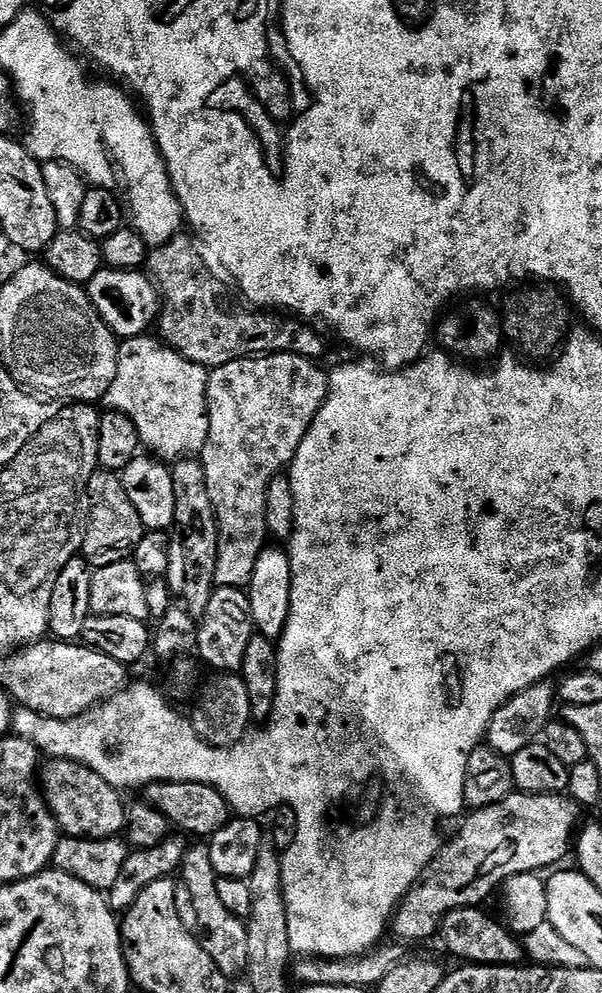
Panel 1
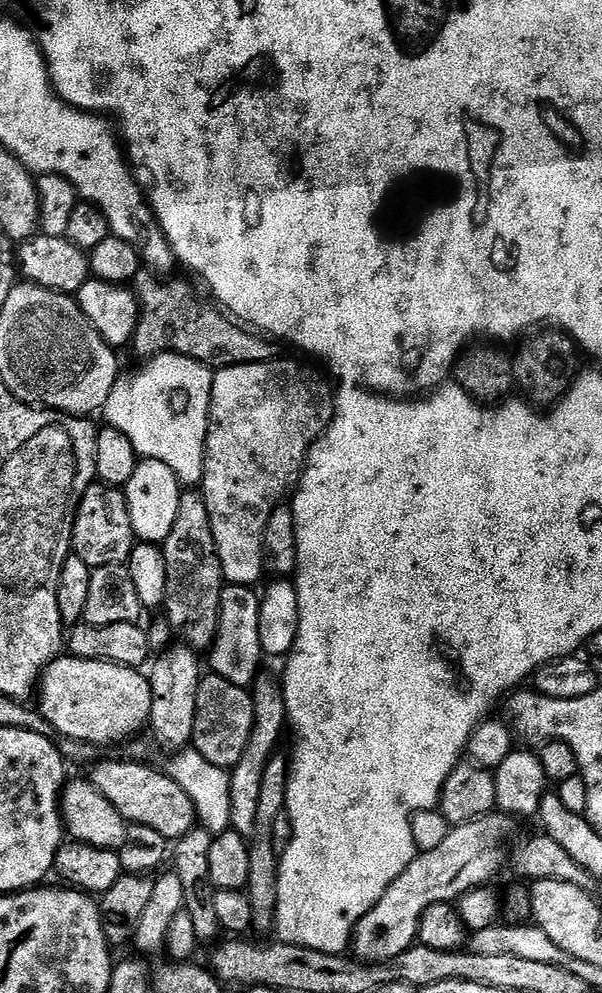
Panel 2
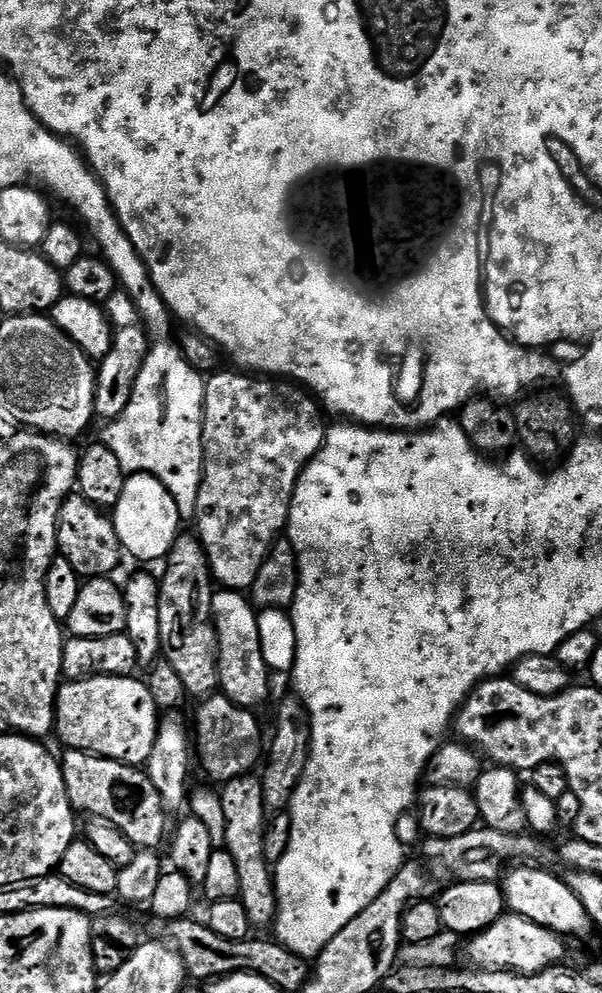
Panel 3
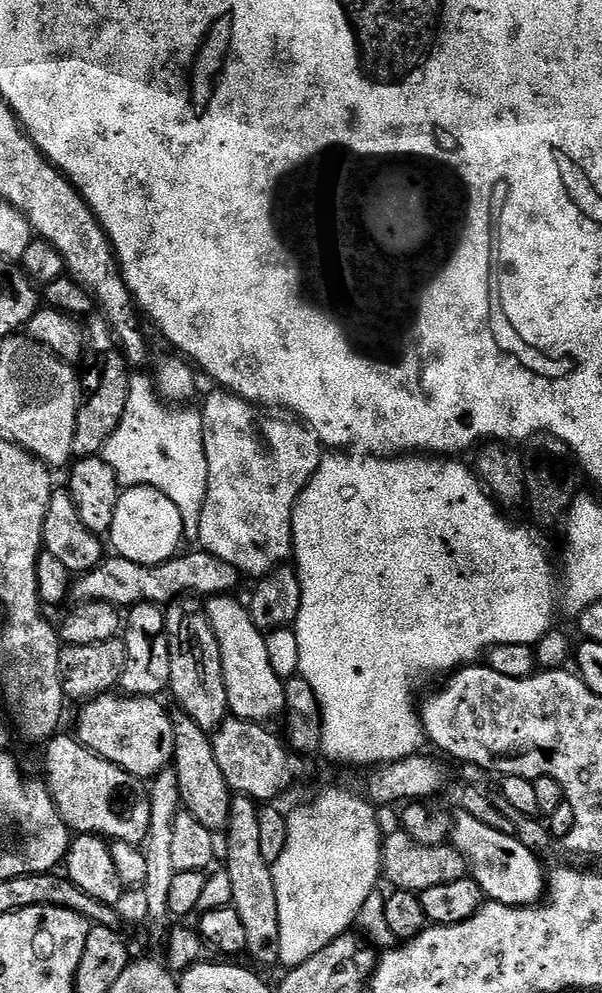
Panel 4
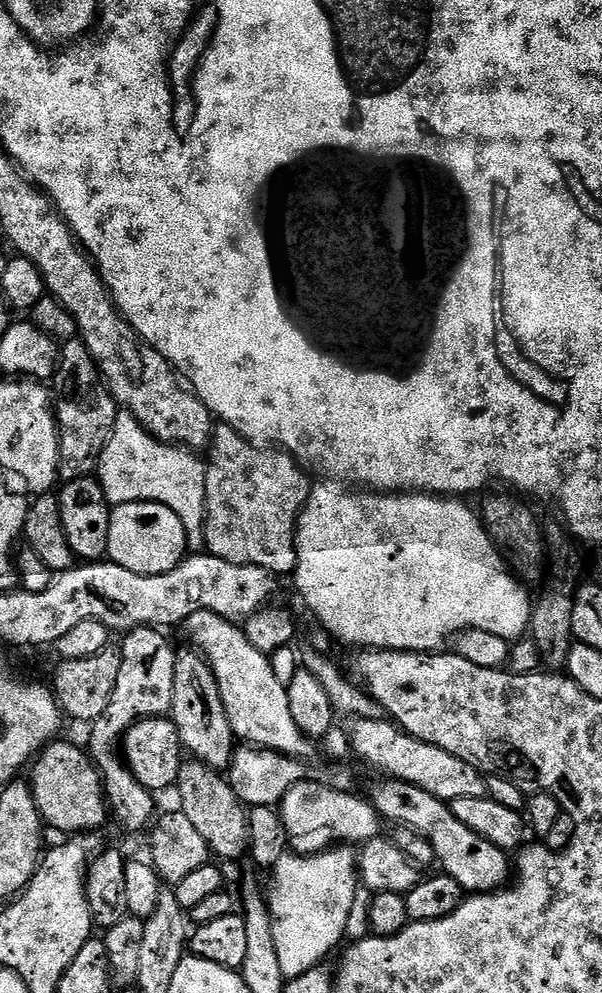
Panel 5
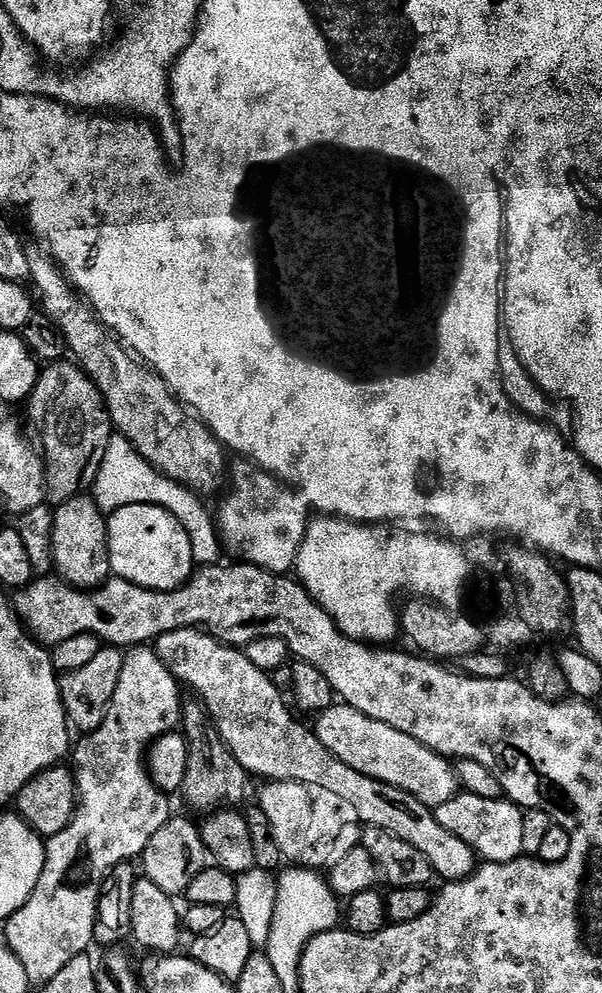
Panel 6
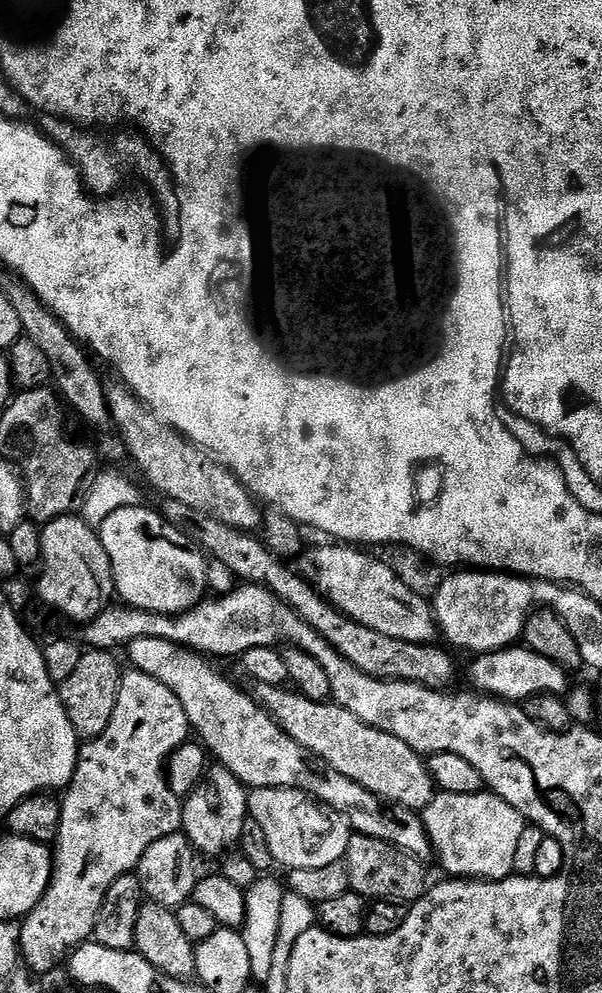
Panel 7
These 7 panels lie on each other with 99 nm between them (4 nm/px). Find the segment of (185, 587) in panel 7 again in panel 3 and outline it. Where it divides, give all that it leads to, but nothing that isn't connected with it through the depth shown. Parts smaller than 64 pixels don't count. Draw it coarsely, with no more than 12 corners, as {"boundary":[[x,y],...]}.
{"boundary":[[131,473],[111,513],[120,547],[163,561],[182,532],[166,486]]}

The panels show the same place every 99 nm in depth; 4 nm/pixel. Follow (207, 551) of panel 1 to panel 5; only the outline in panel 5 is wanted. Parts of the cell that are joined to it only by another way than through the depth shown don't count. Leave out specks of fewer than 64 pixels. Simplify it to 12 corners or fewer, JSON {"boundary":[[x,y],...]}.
{"boundary":[[176,654],[170,719],[183,751],[224,770],[238,741],[214,670]]}

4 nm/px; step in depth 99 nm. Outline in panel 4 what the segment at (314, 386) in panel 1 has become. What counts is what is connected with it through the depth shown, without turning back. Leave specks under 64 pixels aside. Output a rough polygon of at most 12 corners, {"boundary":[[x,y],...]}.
{"boundary":[[212,390],[203,551],[245,577],[292,556],[322,459],[303,422]]}

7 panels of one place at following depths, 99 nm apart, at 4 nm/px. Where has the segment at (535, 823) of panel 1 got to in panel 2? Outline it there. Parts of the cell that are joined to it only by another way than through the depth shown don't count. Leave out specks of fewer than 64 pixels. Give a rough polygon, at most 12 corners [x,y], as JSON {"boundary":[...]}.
{"boundary":[[513,817],[455,825],[356,924],[371,966],[417,943],[430,906],[492,882]]}

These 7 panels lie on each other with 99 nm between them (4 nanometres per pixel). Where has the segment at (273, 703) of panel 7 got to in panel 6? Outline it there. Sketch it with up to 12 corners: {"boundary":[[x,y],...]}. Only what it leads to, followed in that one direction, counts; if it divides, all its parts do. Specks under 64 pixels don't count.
{"boundary":[[349,704],[315,720],[360,774],[433,810],[459,793],[455,765]]}

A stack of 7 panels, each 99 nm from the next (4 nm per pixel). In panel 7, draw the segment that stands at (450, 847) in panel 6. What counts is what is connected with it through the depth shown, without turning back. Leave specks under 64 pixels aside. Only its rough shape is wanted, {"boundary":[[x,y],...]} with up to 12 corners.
{"boundary":[[126,646],[249,789],[297,788],[353,833],[433,855],[419,811],[299,745],[199,652]]}

